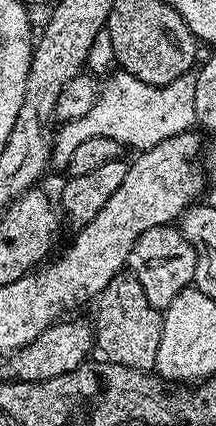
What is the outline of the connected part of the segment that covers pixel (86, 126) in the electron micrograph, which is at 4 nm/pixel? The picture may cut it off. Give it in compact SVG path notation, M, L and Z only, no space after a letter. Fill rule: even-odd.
M114 71L105 78L99 88L98 98L88 111L88 115L80 115L80 119L67 121L57 130L54 137L53 168L69 170L72 154L76 147L88 139L116 139L123 147L134 148L134 151L145 151L172 139L181 133L189 133L196 125L196 79L197 72L191 71L180 75L167 85L149 85L140 83L132 75Z

